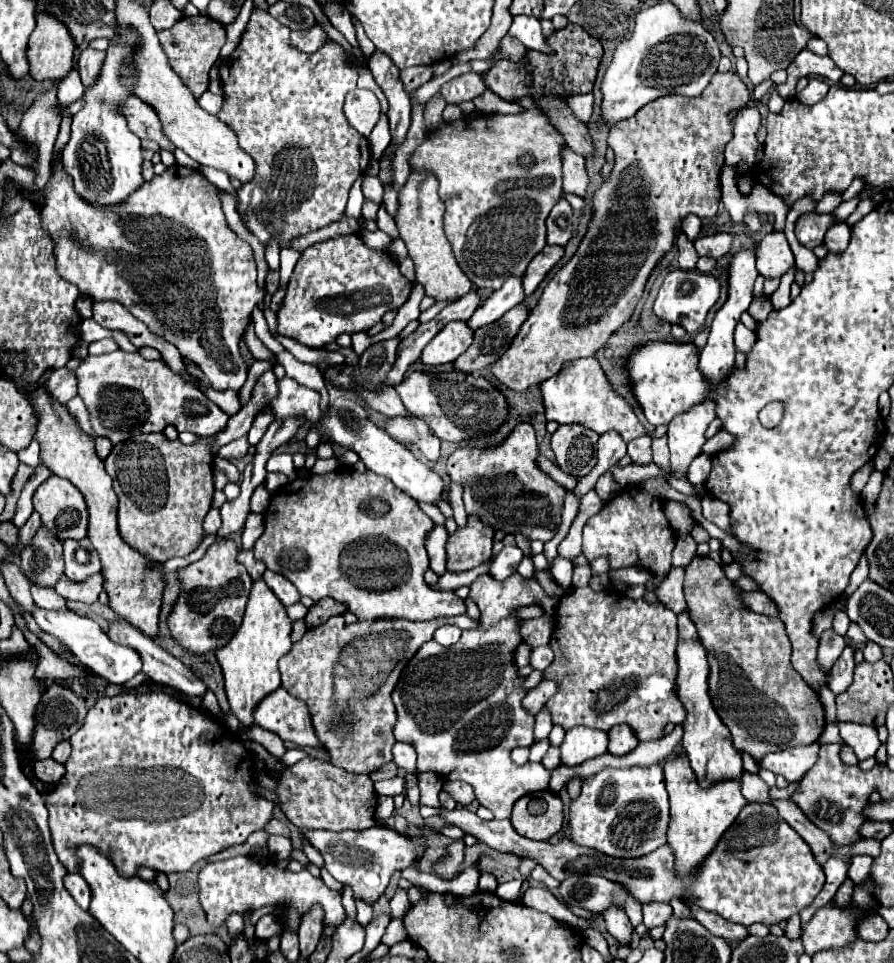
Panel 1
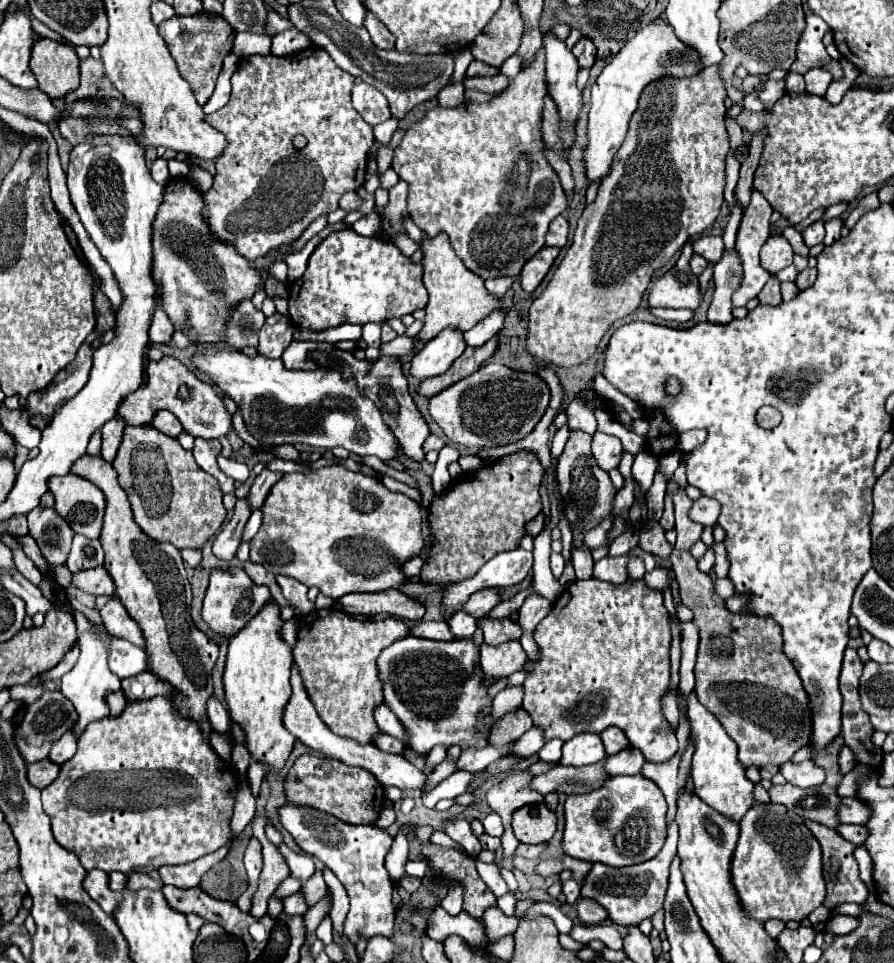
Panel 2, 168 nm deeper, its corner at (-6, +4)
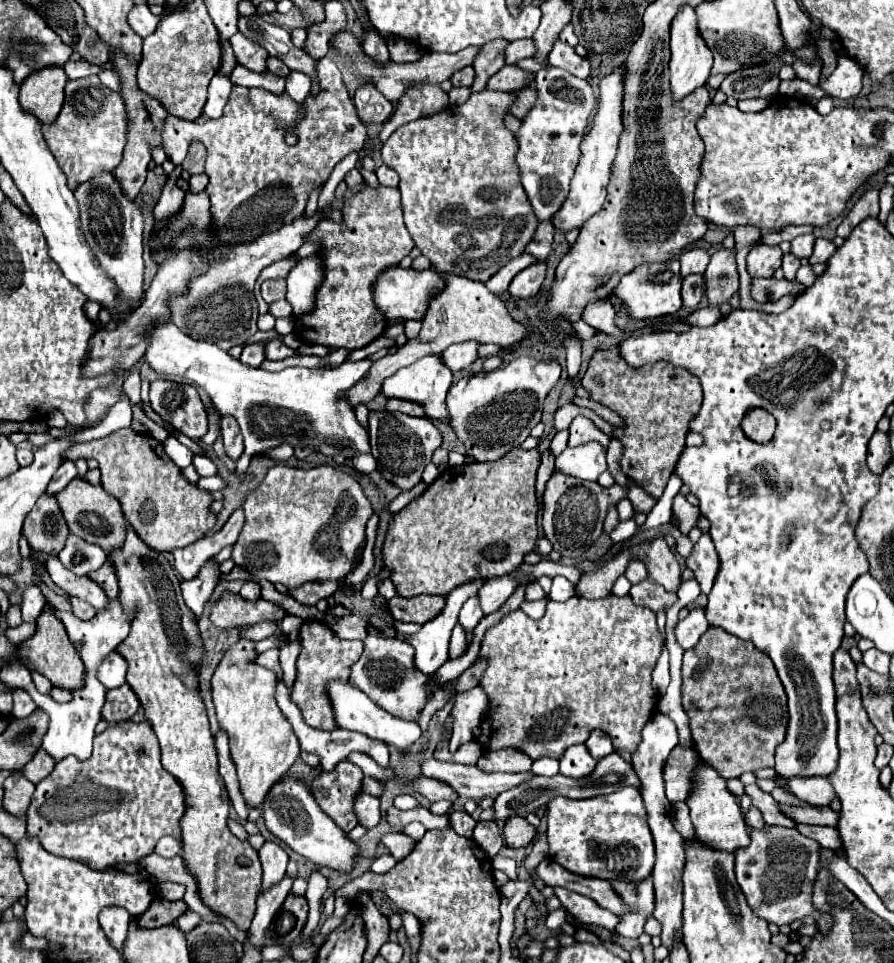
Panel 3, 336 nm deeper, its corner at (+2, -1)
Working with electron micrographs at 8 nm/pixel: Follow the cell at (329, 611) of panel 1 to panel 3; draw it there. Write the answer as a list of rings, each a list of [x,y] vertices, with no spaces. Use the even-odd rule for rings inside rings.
[[[419,595],[419,597],[393,597],[387,601],[387,609],[395,621],[403,623],[427,623],[443,609],[443,597],[439,595]]]

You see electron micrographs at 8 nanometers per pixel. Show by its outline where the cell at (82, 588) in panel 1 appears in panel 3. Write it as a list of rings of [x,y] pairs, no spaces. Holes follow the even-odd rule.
[[[103,563],[103,567],[99,567],[97,571],[91,571],[87,575],[91,581],[99,583],[99,587],[103,587],[103,591],[107,593],[109,599],[115,599],[117,593],[119,593],[119,587],[117,587],[117,577],[115,577],[115,571],[111,567],[111,563]]]

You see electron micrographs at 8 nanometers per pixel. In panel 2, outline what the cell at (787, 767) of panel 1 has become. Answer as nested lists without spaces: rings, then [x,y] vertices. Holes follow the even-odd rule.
[[[805,760],[801,764],[785,762],[781,766],[781,774],[789,784],[795,784],[799,788],[817,788],[825,782],[825,772],[813,760]]]

